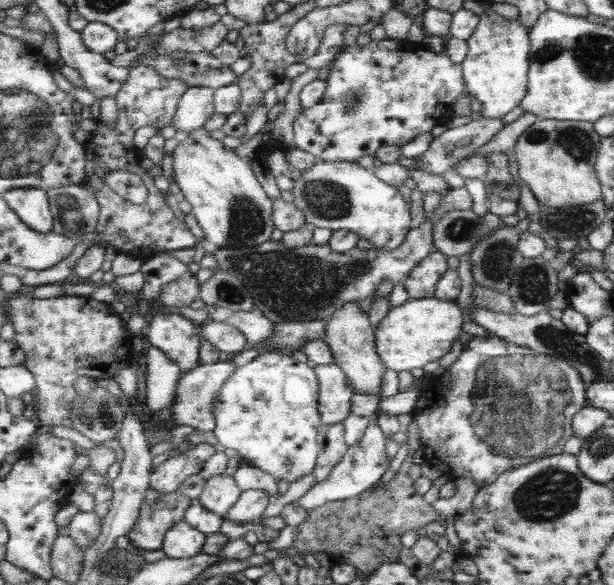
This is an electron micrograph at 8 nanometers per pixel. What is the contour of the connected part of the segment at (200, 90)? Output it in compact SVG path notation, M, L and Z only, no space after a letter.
M191 86L181 96L173 126L178 134L202 128L215 109L215 90L207 86Z

